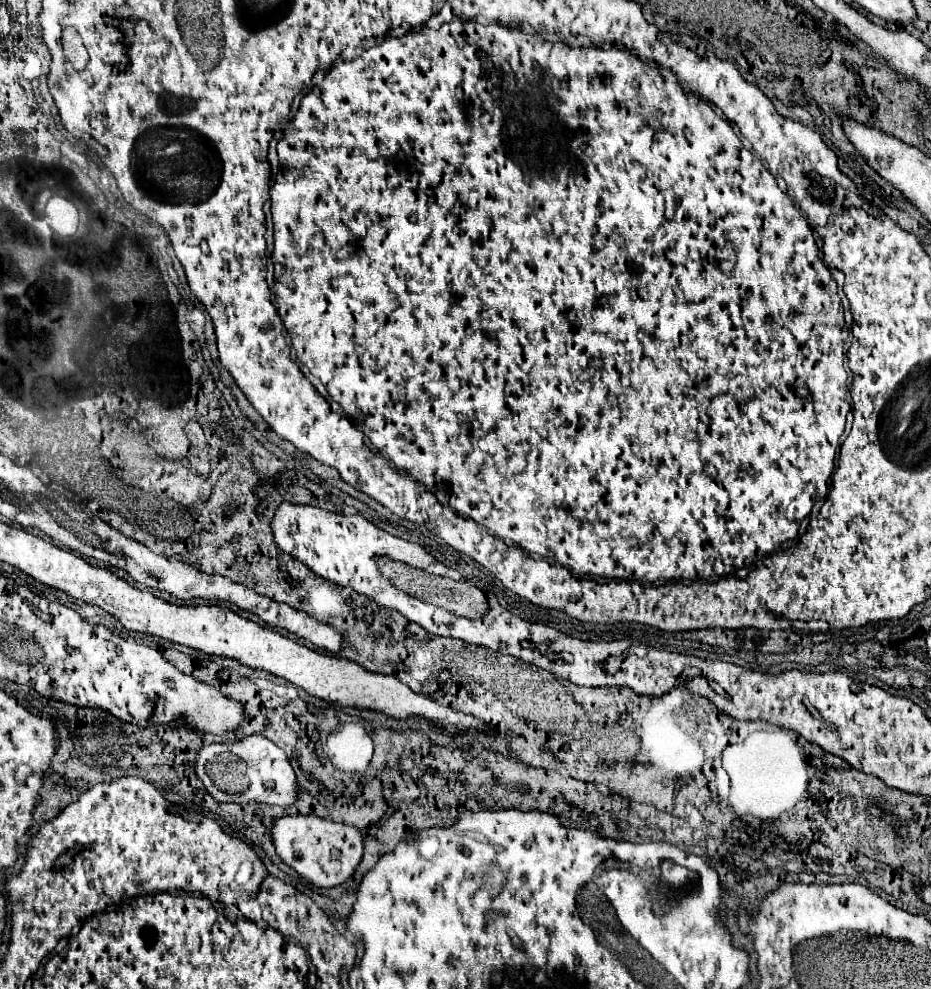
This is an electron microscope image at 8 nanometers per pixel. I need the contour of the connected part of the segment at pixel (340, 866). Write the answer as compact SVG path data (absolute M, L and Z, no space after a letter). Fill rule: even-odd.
M283 816L275 820L273 828L273 842L277 854L305 880L319 888L333 888L337 884L347 882L363 856L363 834L349 826L337 824L327 818L319 816Z

